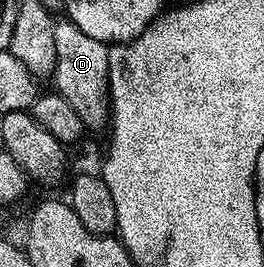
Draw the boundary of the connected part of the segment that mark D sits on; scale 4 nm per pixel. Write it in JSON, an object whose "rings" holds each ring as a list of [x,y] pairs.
{"rings":[[[60,20],[56,22],[54,28],[54,52],[56,53],[56,67],[51,74],[51,81],[56,81],[55,93],[61,94],[70,105],[74,107],[74,112],[82,116],[82,124],[85,131],[100,130],[109,125],[110,122],[110,91],[108,89],[108,52],[110,46],[107,42],[94,40],[94,36],[86,36],[82,28],[78,28],[72,22]]]}

